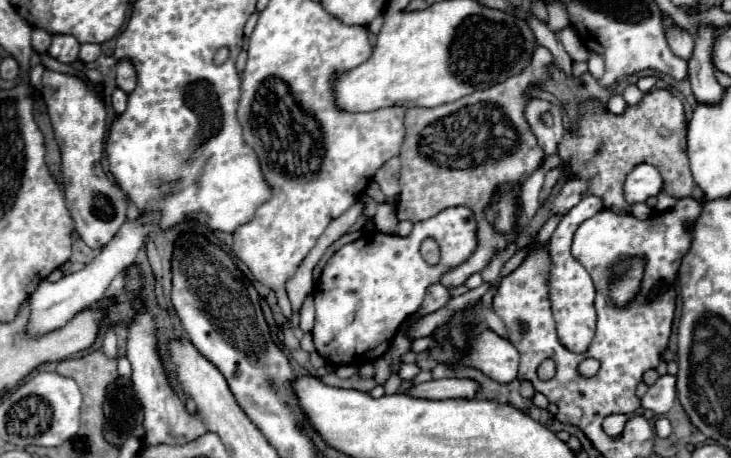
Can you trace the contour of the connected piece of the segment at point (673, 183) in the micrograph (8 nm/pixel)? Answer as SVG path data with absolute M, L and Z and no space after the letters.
M669 90L647 92L639 104L627 106L623 114L611 114L599 100L587 100L581 110L577 124L565 130L557 156L563 160L563 168L569 166L569 174L587 182L585 194L603 198L603 206L617 214L629 214L631 204L623 198L625 176L637 164L651 164L663 176L663 192L673 198L695 198L703 200L705 194L695 184L689 170L687 156L687 118L679 98Z

